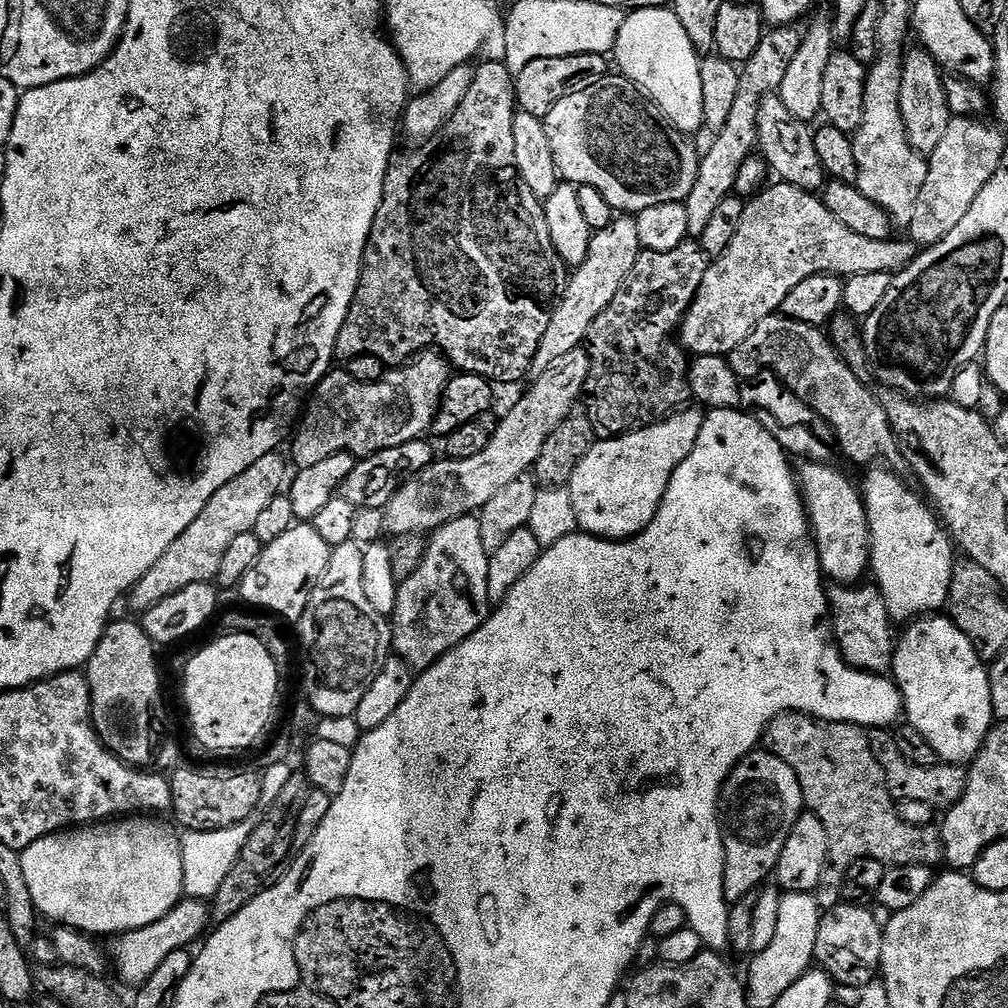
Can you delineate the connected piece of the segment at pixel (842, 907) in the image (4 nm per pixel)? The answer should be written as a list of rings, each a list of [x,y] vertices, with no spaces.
[[[841,902],[821,915],[818,926],[815,963],[832,977],[837,985],[861,990],[877,979],[882,958],[884,929],[874,922],[872,908],[860,902]]]

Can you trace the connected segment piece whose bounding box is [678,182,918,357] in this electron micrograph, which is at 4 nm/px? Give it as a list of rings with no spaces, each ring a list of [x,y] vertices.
[[[776,182],[773,185],[773,188],[768,186],[757,192],[745,203],[742,222],[738,222],[732,244],[721,256],[715,257],[714,262],[709,263],[706,278],[702,278],[702,286],[678,329],[679,343],[689,353],[692,351],[696,356],[727,357],[735,348],[743,345],[748,335],[758,326],[758,322],[762,322],[762,318],[779,313],[794,286],[798,286],[798,282],[806,282],[806,278],[825,274],[841,278],[879,272],[895,274],[907,268],[918,255],[917,245],[911,239],[862,238],[862,234],[856,234],[854,230],[850,230],[850,226],[843,224],[824,205],[819,195],[803,192],[793,184]]]

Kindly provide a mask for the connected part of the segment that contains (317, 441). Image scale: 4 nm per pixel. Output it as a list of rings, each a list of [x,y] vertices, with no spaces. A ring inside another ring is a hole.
[[[436,350],[421,352],[403,366],[385,371],[383,378],[369,384],[358,382],[347,371],[335,372],[323,376],[312,389],[295,425],[296,437],[292,440],[290,460],[297,469],[314,466],[335,452],[348,452],[363,458],[427,437],[440,412],[450,379],[450,365]]]

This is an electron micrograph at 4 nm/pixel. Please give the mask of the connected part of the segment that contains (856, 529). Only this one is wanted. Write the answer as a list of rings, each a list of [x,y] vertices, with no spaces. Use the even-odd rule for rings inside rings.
[[[804,462],[798,468],[798,480],[802,485],[804,506],[808,509],[808,522],[812,525],[812,535],[820,555],[820,570],[836,586],[856,586],[869,571],[872,562],[872,535],[868,525],[868,512],[864,509],[864,498],[859,487],[856,488],[828,462]]]

